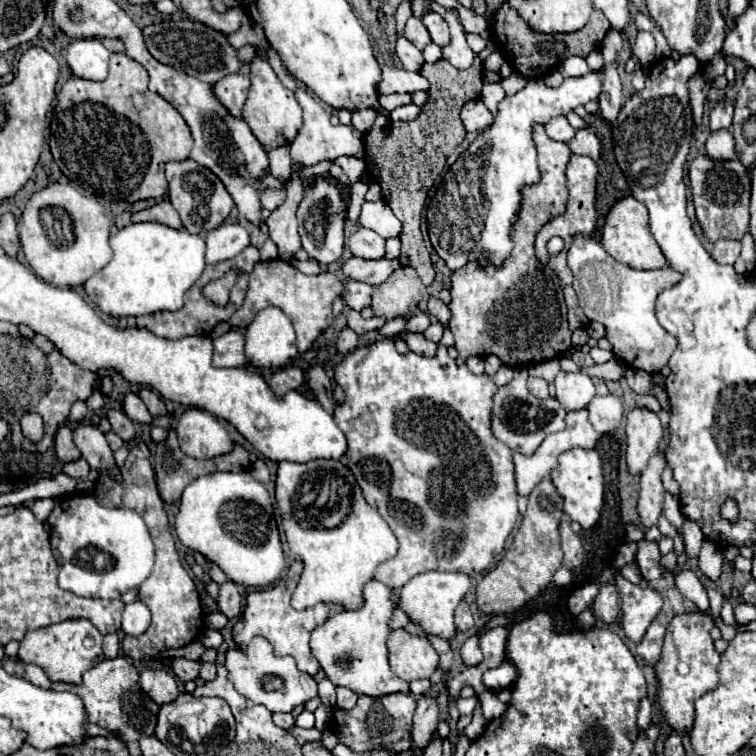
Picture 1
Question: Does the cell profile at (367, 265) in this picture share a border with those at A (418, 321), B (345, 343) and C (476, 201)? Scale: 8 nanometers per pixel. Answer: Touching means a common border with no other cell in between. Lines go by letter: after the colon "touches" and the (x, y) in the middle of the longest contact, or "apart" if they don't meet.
A: apart
B: apart
C: apart

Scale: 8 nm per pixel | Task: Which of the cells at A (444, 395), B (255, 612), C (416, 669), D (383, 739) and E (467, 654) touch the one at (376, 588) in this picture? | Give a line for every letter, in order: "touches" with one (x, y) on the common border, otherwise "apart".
A: touches (383, 583)
B: touches (309, 642)
C: touches (388, 661)
D: touches (383, 694)
E: apart

